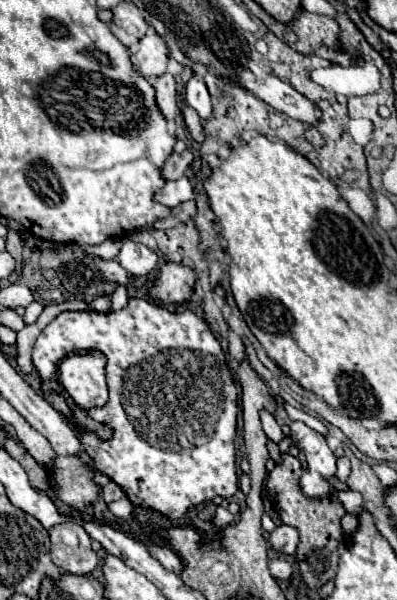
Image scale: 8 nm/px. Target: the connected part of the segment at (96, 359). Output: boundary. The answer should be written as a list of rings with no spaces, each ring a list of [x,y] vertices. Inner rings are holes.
[[[99,350],[69,354],[59,364],[59,382],[65,392],[85,410],[107,402],[105,356]]]

